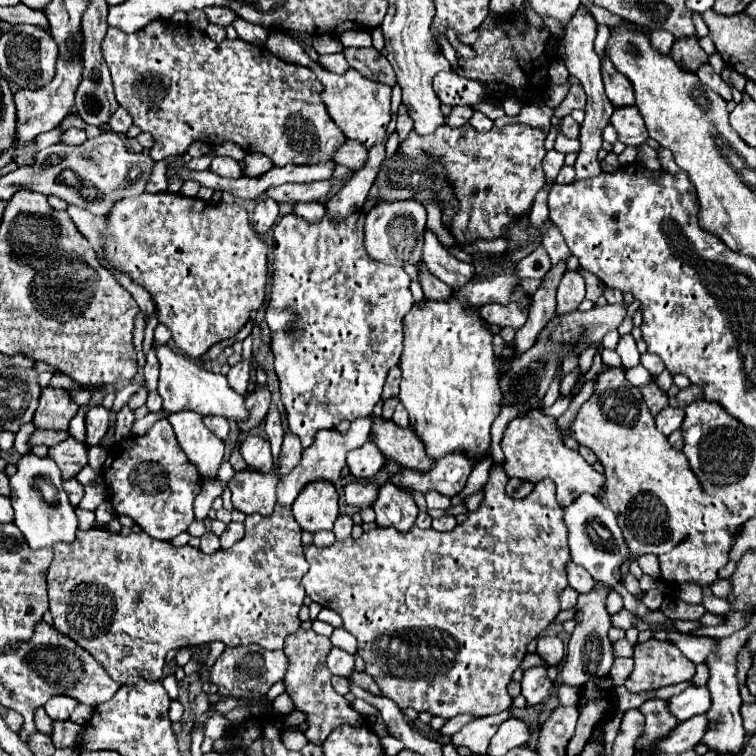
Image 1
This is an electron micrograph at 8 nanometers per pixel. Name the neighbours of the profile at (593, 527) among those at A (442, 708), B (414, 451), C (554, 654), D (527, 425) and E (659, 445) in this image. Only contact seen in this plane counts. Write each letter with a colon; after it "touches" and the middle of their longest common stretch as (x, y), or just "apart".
A: touches (566, 533)
B: apart
C: apart
D: touches (579, 494)
E: touches (615, 517)

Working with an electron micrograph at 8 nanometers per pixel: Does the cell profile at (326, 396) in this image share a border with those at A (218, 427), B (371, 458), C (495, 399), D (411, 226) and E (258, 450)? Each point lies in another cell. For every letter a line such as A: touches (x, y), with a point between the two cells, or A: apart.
A: apart
B: apart
C: touches (403, 333)
D: touches (367, 252)
E: apart

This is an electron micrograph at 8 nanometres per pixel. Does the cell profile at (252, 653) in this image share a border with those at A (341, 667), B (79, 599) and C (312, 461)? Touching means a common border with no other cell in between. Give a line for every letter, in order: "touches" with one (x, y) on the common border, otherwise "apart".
A: apart
B: touches (257, 645)
C: apart

